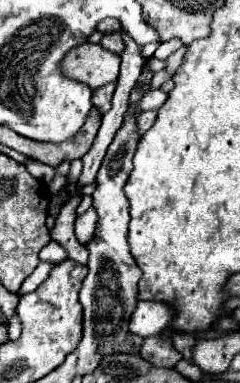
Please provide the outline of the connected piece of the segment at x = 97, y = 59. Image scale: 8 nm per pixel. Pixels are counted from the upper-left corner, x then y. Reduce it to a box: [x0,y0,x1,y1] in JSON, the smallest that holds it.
[61,43,121,89]

